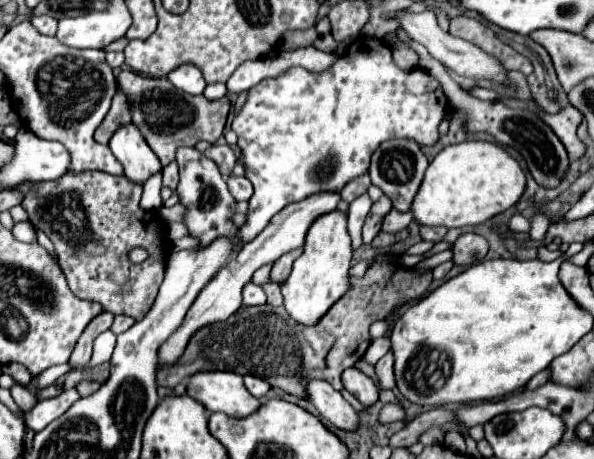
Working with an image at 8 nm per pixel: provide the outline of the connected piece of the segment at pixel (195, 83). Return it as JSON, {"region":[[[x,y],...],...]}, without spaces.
{"region":[[[183,62],[177,70],[169,72],[167,80],[175,88],[179,88],[179,90],[183,90],[187,94],[203,94],[205,86],[207,86],[205,78],[201,76],[201,70],[197,70],[197,66],[193,66],[189,62]]]}

